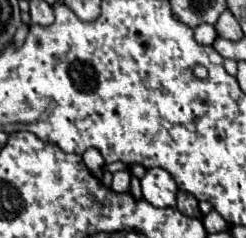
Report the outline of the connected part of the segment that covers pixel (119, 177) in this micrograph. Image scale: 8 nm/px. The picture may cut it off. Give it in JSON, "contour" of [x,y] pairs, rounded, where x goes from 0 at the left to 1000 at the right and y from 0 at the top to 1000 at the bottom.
{"contour":[[[524,714],[467,723],[467,731],[459,731],[459,798],[467,798],[467,807],[516,807],[516,798],[524,798],[524,756],[533,756]]]}

